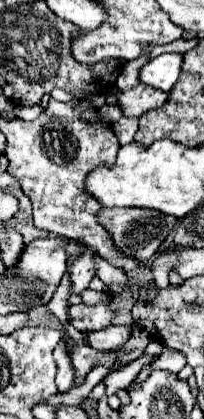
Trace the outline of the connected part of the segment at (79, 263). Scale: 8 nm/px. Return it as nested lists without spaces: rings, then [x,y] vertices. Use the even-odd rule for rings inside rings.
[[[86,249],[86,257],[78,257],[70,265],[70,285],[76,295],[80,295],[94,277],[94,271],[90,269],[90,253],[94,253],[94,249]]]

